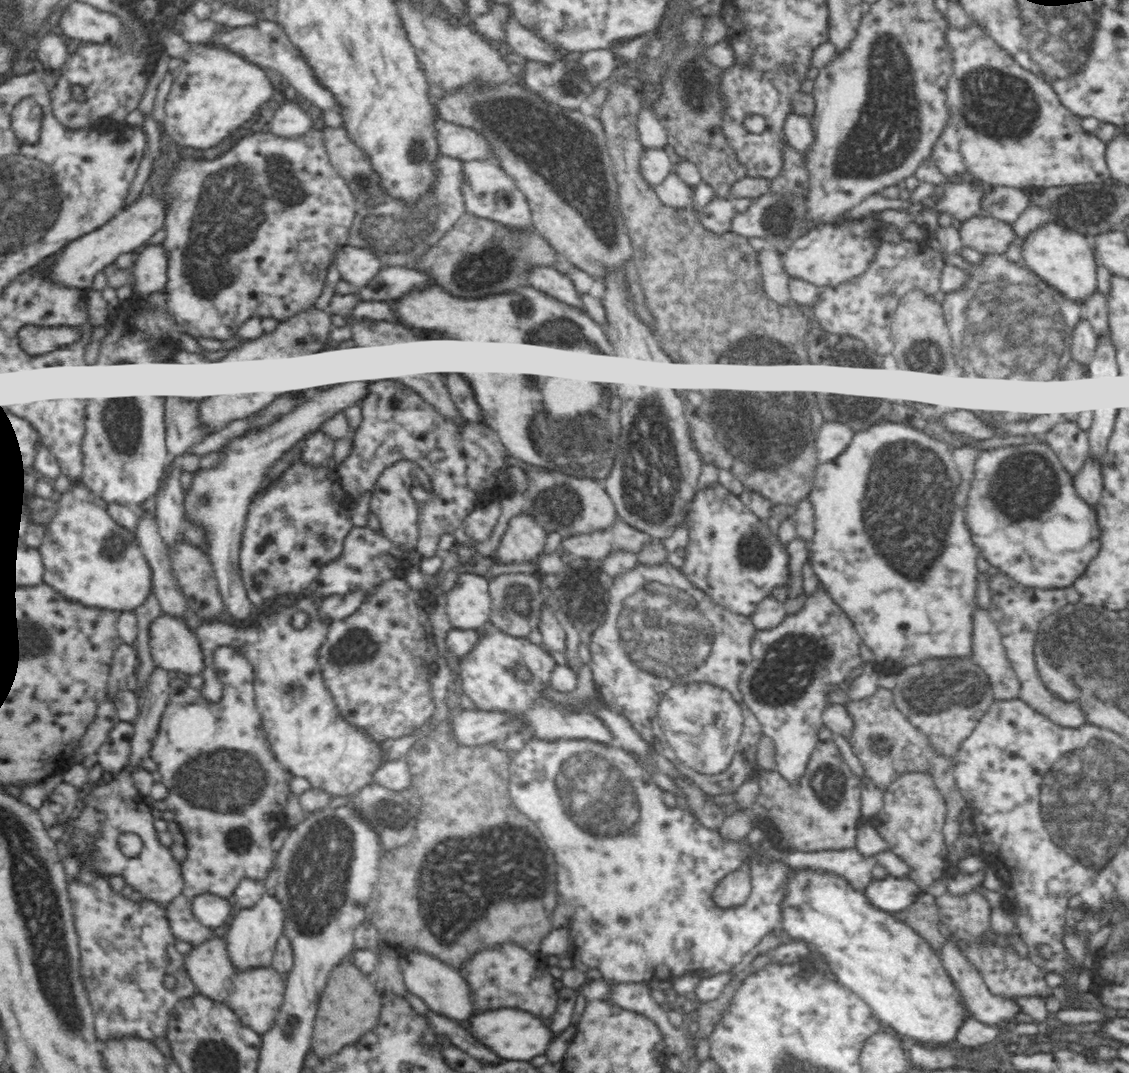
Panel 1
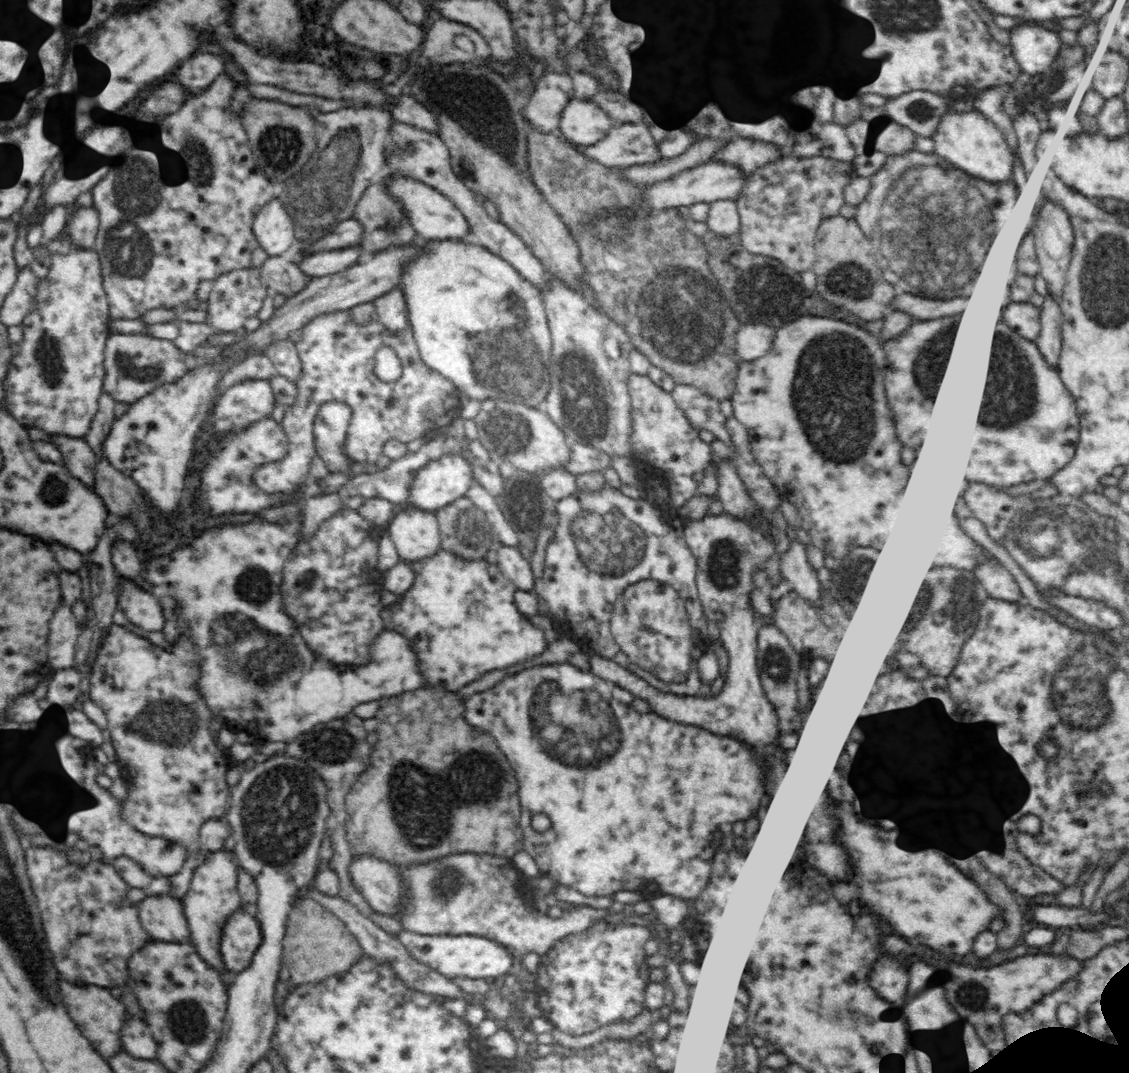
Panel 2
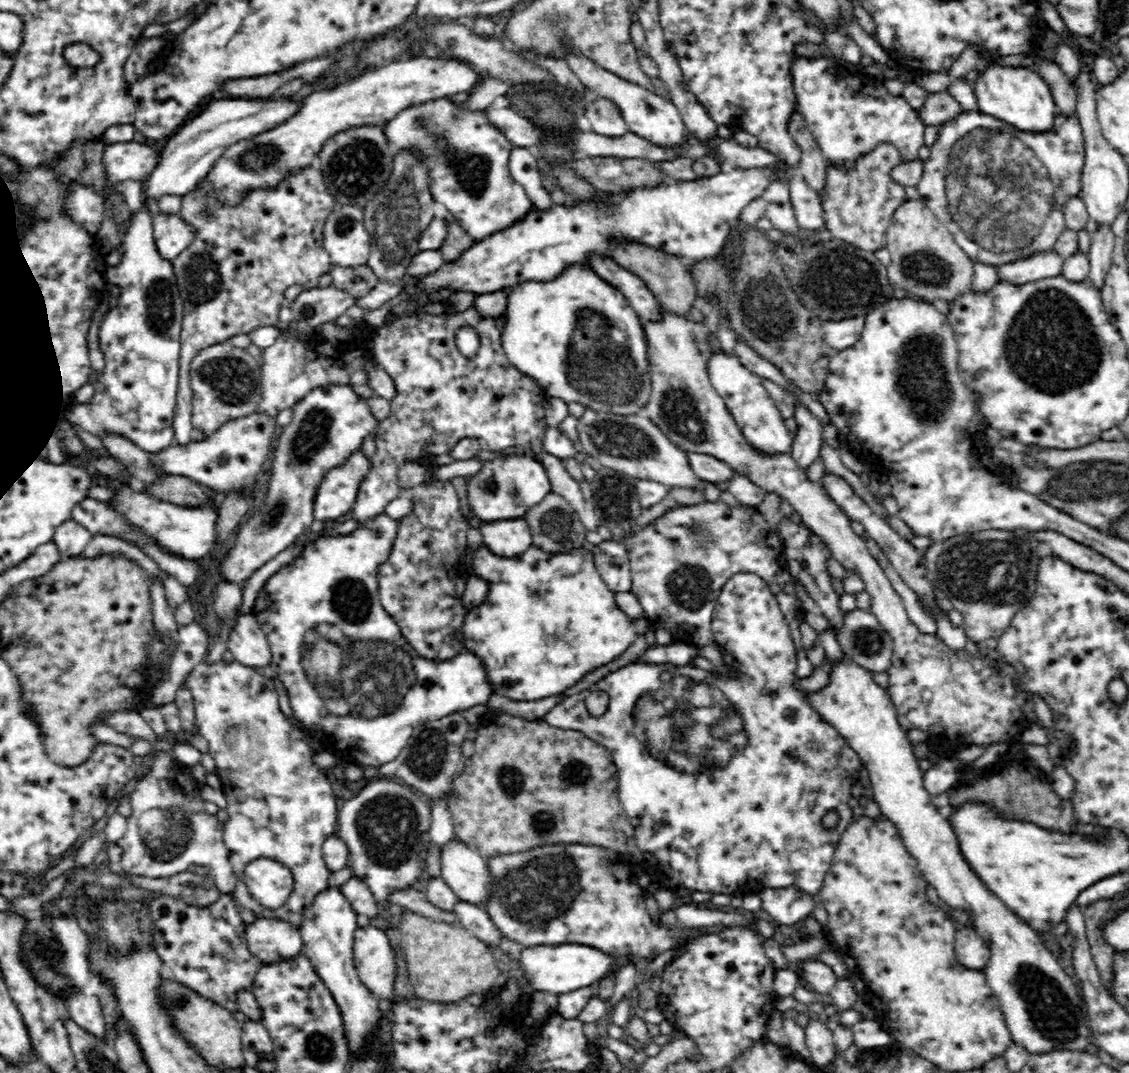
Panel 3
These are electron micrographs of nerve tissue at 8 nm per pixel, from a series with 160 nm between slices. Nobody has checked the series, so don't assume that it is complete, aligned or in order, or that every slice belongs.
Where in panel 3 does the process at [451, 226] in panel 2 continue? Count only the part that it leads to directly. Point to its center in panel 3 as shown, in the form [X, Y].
[467, 158]

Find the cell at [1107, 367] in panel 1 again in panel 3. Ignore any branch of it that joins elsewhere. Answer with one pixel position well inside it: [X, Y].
[1106, 181]

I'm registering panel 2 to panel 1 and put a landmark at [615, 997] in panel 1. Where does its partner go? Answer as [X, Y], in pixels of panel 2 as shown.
[588, 907]

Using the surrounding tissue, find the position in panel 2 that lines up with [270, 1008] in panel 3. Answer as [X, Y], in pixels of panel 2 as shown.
[140, 987]

